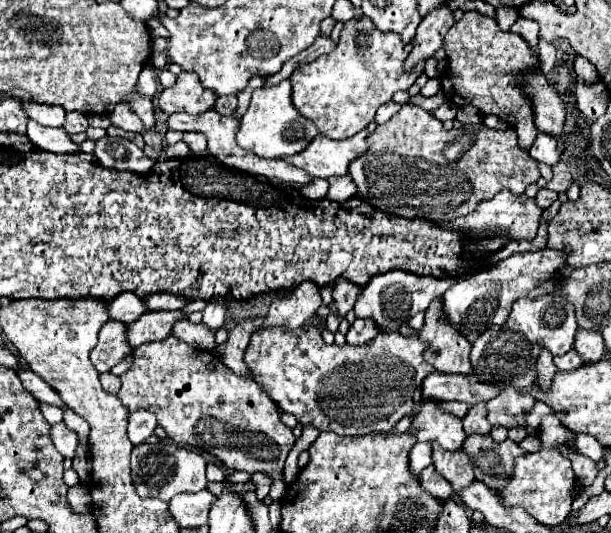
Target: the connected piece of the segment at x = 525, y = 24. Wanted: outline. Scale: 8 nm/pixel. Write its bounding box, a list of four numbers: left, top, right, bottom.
[510,17,540,49]

